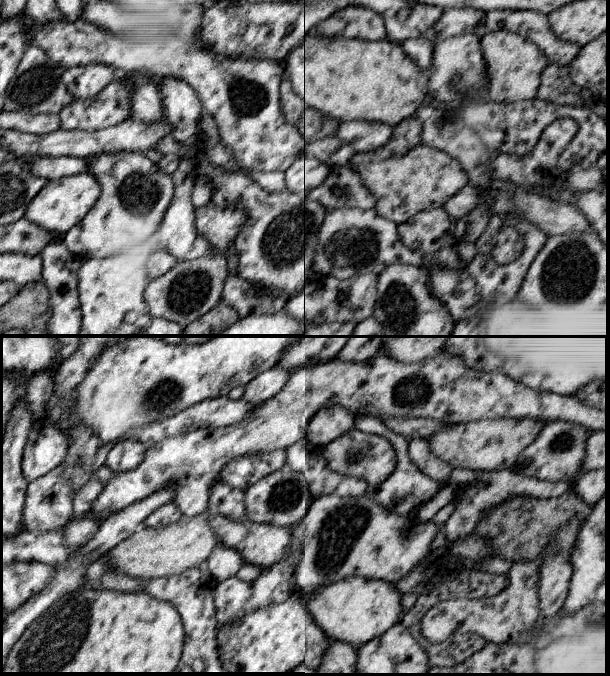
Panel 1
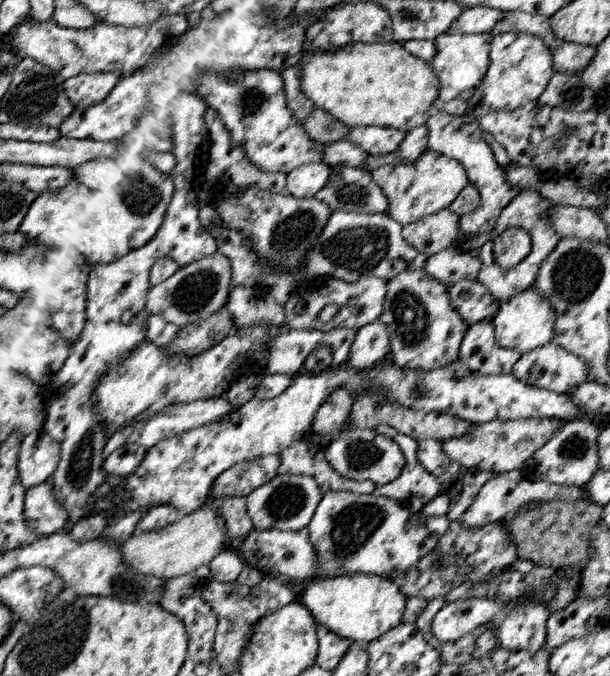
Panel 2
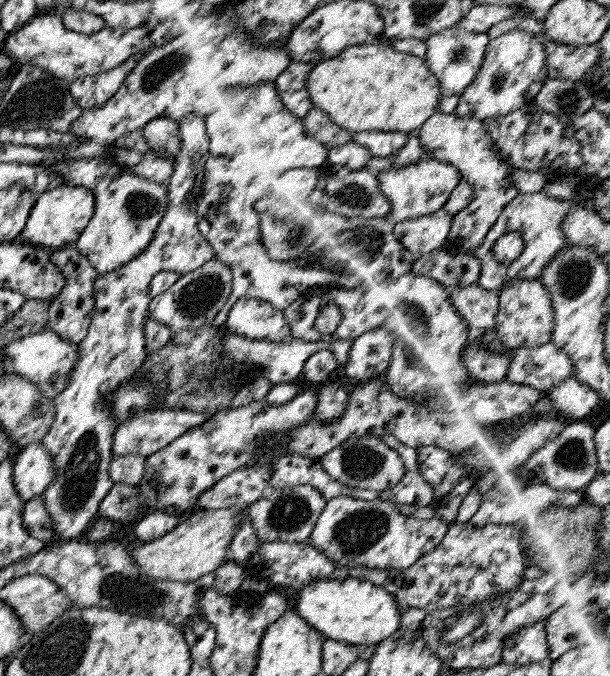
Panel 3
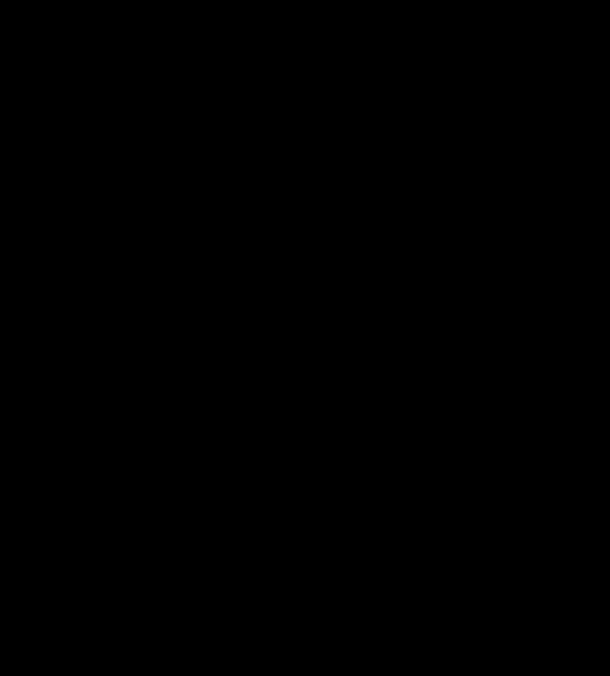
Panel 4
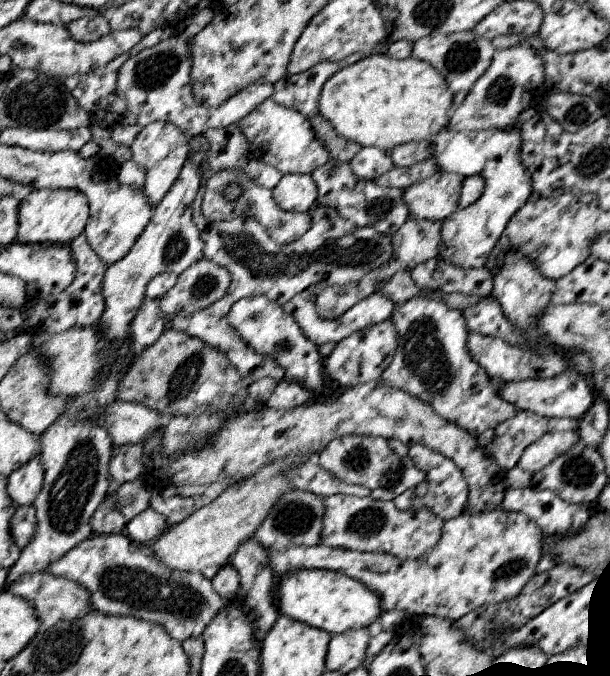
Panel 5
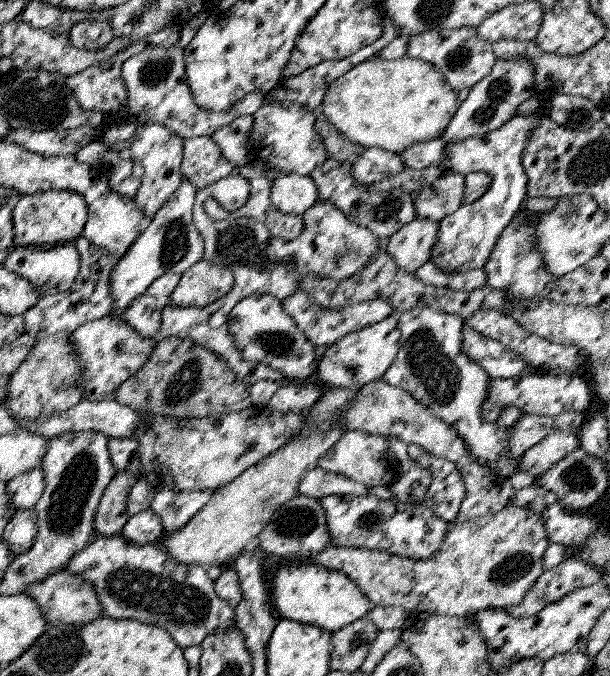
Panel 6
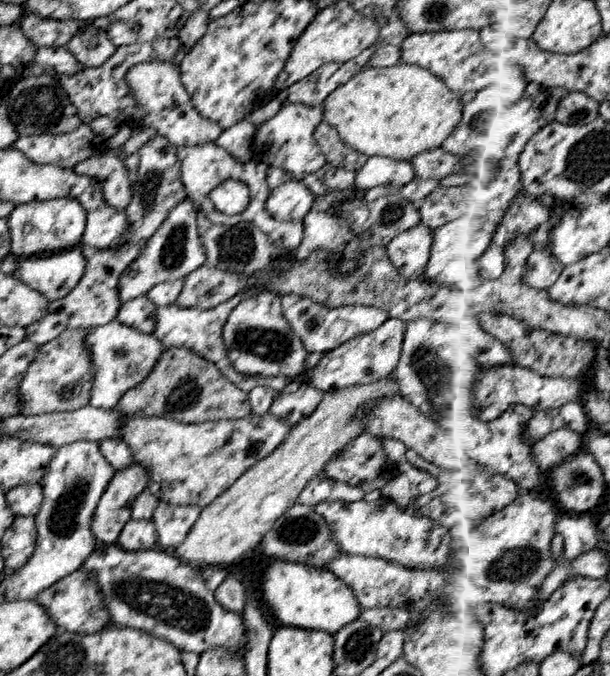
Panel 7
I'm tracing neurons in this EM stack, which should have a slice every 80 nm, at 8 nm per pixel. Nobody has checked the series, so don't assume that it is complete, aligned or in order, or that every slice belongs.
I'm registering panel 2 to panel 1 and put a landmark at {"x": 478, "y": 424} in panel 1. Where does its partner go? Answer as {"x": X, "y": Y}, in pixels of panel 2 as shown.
{"x": 486, "y": 424}

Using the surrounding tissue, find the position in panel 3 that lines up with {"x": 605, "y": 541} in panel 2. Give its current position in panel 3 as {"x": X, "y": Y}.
{"x": 600, "y": 540}

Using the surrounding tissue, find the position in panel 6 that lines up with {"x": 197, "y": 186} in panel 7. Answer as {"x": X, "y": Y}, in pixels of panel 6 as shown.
{"x": 197, "y": 180}

